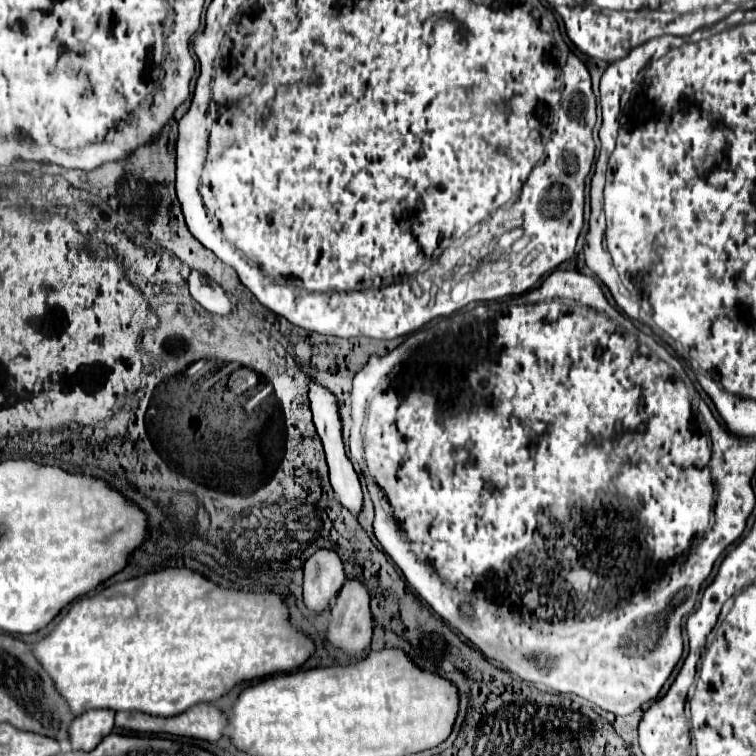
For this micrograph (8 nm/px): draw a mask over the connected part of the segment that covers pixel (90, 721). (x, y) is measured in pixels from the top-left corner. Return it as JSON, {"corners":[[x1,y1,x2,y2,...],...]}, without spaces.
{"corners":[[85,711,85,715,79,715,69,729,71,735,71,747,91,751,99,745,99,741,109,735,115,727,115,711]]}

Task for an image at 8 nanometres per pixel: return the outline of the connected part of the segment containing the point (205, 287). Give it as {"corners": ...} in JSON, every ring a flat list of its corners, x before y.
{"corners":[[191,271,189,275,189,291,191,297,207,311,211,313,221,313,227,315,231,313,231,303,227,293,211,279,207,277,203,271]]}

